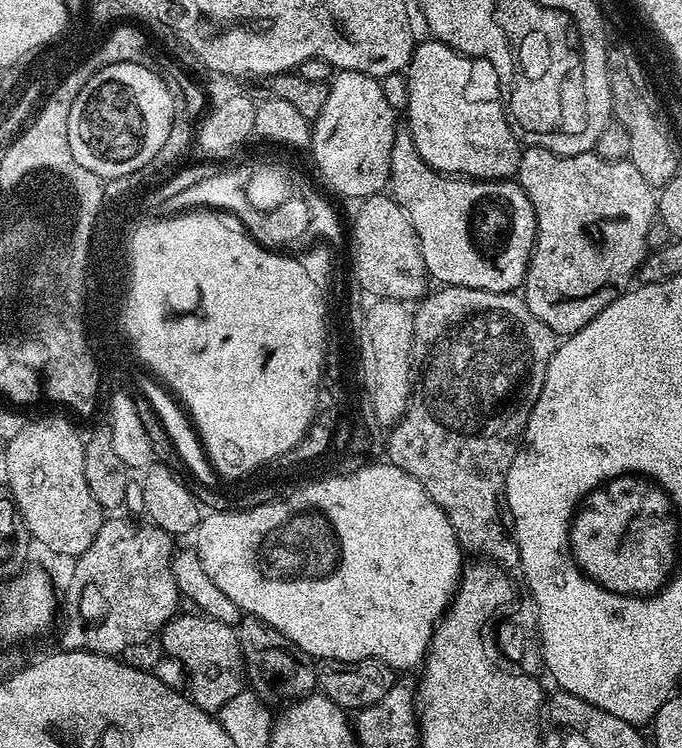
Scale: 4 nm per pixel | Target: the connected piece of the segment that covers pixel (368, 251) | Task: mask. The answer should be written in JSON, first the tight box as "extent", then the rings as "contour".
{"extent":[350,194,430,302],"contour":[[[388,194],[367,197],[357,208],[360,209],[352,220],[352,267],[350,267],[357,276],[357,285],[365,293],[368,291],[372,298],[403,302],[419,301],[425,295],[424,287],[430,284],[430,277],[428,269],[424,267],[420,243],[416,240],[416,231],[408,221],[406,210]]]}

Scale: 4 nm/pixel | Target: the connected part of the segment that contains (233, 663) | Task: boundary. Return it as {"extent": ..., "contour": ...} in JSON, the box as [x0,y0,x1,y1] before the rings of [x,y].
{"extent":[158,614,246,714],"contour":[[[177,614],[172,617],[172,621],[165,628],[160,629],[158,633],[158,641],[164,647],[164,652],[172,660],[177,660],[184,667],[184,672],[188,675],[188,688],[190,698],[204,712],[213,714],[219,713],[222,706],[226,706],[226,702],[230,702],[230,698],[234,698],[234,694],[245,691],[246,677],[244,674],[244,659],[240,653],[240,643],[236,637],[236,630],[233,625],[223,624],[209,616],[199,614],[191,614],[192,616],[183,616]]]}

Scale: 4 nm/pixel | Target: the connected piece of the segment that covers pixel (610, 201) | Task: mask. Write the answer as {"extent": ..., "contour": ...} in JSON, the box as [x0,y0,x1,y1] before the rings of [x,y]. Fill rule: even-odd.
{"extent":[515,147,658,337],"contour":[[[525,147],[515,179],[526,198],[530,198],[536,219],[536,241],[522,285],[524,301],[530,314],[538,322],[546,322],[557,337],[573,336],[633,287],[636,271],[649,253],[650,226],[658,220],[657,193],[638,174],[631,160],[606,162],[595,151],[559,156],[548,148]]]}

